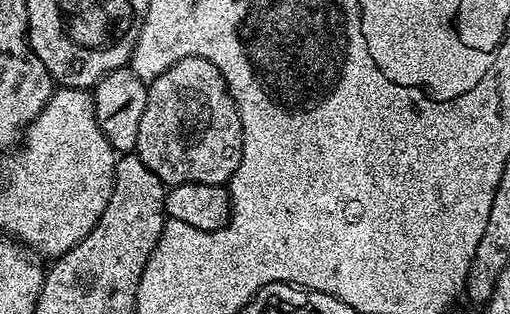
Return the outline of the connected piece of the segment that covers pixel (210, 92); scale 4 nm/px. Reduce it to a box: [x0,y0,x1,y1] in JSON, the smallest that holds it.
[135,57,242,187]

